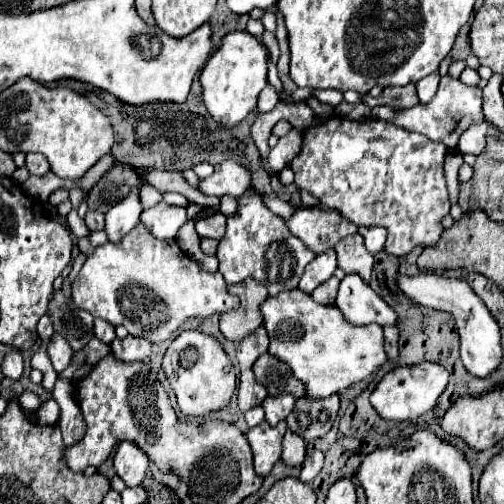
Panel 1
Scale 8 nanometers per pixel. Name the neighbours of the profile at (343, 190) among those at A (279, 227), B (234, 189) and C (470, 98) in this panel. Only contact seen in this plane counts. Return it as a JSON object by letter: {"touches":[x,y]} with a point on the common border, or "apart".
{"A":"apart","B":"apart","C":{"touches":[412,131]}}

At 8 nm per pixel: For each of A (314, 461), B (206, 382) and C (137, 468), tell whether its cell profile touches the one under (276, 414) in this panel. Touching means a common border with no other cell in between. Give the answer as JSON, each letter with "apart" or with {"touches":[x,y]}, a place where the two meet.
{"A":"apart","B":"apart","C":"apart"}

